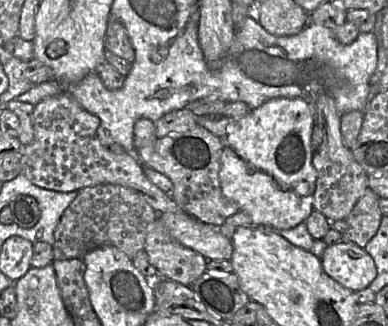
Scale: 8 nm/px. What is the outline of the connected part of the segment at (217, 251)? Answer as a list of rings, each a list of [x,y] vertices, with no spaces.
[[[186,212],[158,213],[170,235],[207,260],[230,260],[233,254],[231,239],[219,230],[220,226],[201,222]]]

